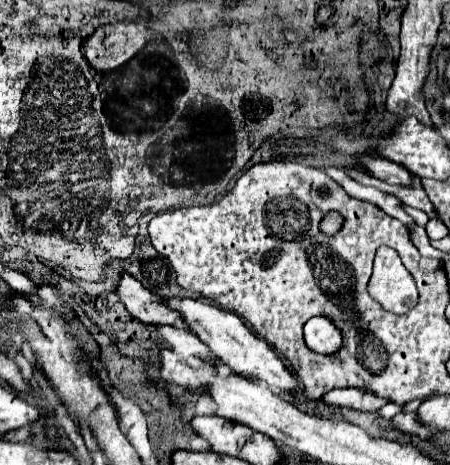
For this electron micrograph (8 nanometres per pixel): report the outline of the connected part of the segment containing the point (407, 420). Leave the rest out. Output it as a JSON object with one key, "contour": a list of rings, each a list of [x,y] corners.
{"contour":[[[397,414],[391,418],[391,424],[395,430],[403,432],[403,434],[411,434],[411,436],[419,436],[421,440],[425,442],[431,442],[431,430],[429,428],[421,428],[417,422],[415,422],[415,414]]]}

